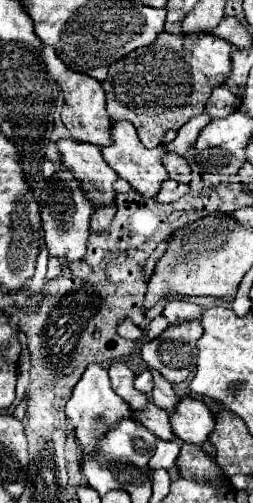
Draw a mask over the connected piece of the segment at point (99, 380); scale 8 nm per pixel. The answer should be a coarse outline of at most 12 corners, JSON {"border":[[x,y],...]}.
{"border":[[89,365],[67,401],[83,459],[131,407],[107,369]]}

